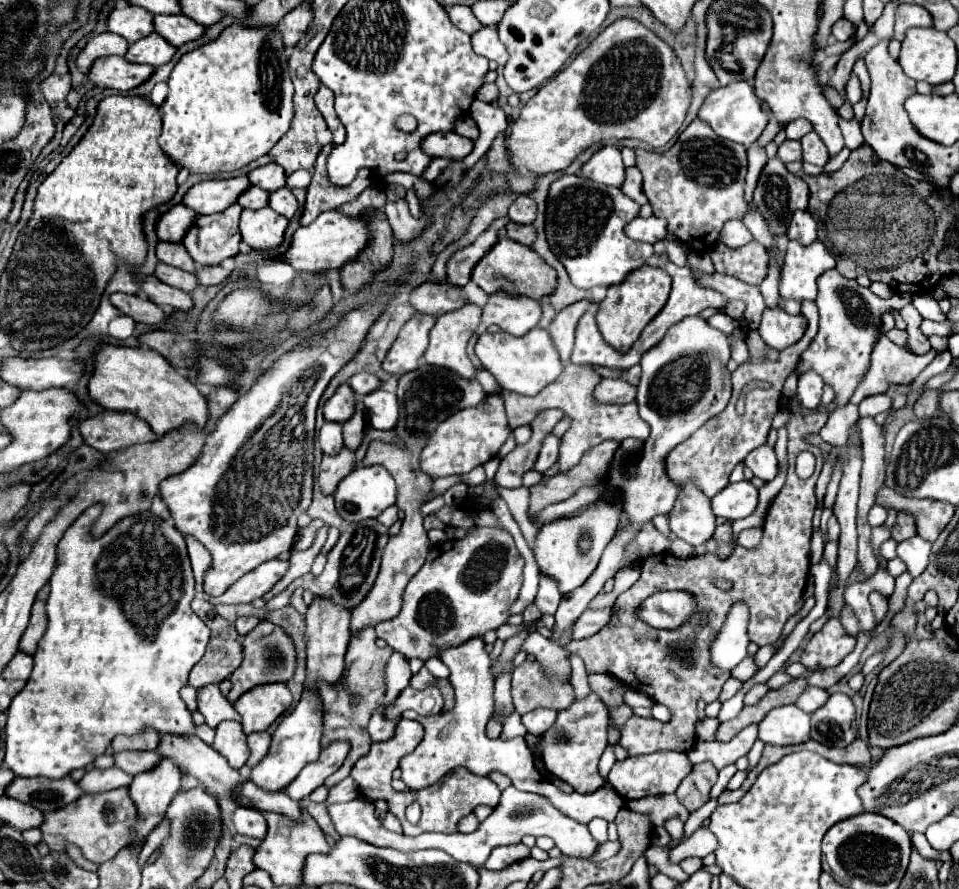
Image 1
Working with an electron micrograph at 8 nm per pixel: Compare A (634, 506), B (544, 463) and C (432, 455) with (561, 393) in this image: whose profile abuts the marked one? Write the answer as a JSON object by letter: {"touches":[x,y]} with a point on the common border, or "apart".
{"A":{"touches":[643,420]},"B":{"touches":[559,448]},"C":{"touches":[505,410]}}

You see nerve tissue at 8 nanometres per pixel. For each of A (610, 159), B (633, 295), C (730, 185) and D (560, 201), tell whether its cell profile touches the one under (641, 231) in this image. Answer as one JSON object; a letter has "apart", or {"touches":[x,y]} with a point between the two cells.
{"A":"apart","B":"apart","C":{"touches":[664,219]},"D":{"touches":[631,237]}}

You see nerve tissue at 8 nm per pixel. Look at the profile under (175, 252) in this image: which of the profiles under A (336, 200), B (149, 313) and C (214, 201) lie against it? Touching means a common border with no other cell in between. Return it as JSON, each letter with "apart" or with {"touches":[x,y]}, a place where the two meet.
{"A":"apart","B":"apart","C":"apart"}

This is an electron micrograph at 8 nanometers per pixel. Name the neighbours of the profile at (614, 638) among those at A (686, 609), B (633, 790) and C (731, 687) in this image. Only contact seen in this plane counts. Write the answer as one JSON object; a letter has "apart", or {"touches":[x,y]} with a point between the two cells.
{"A":{"touches":[661,591]},"B":{"touches":[658,749]},"C":{"touches":[721,688]}}

